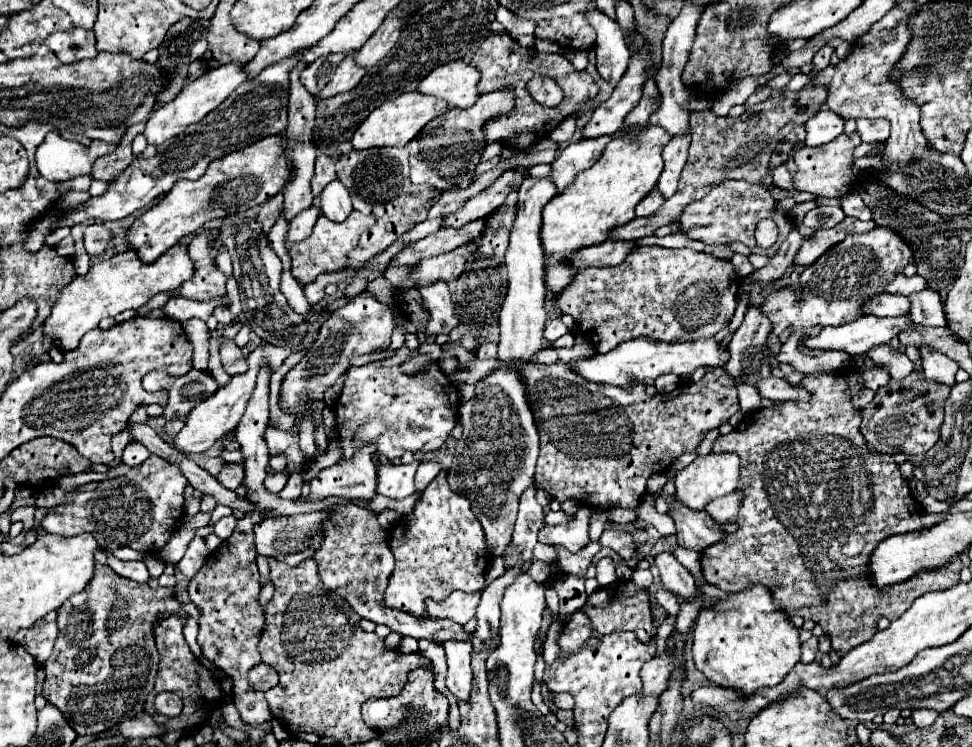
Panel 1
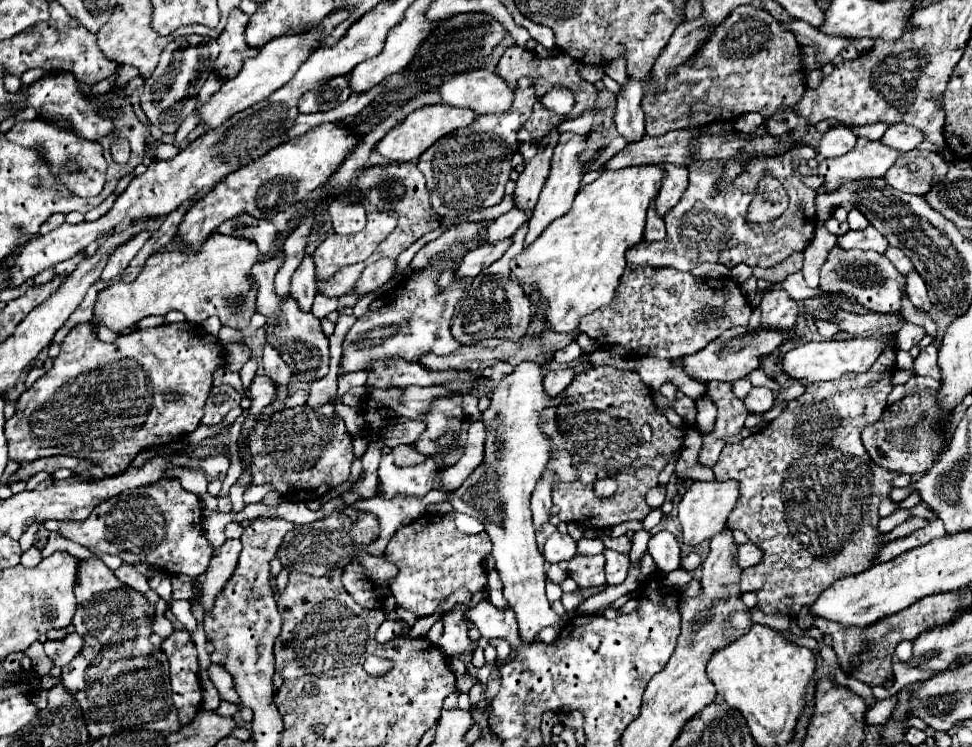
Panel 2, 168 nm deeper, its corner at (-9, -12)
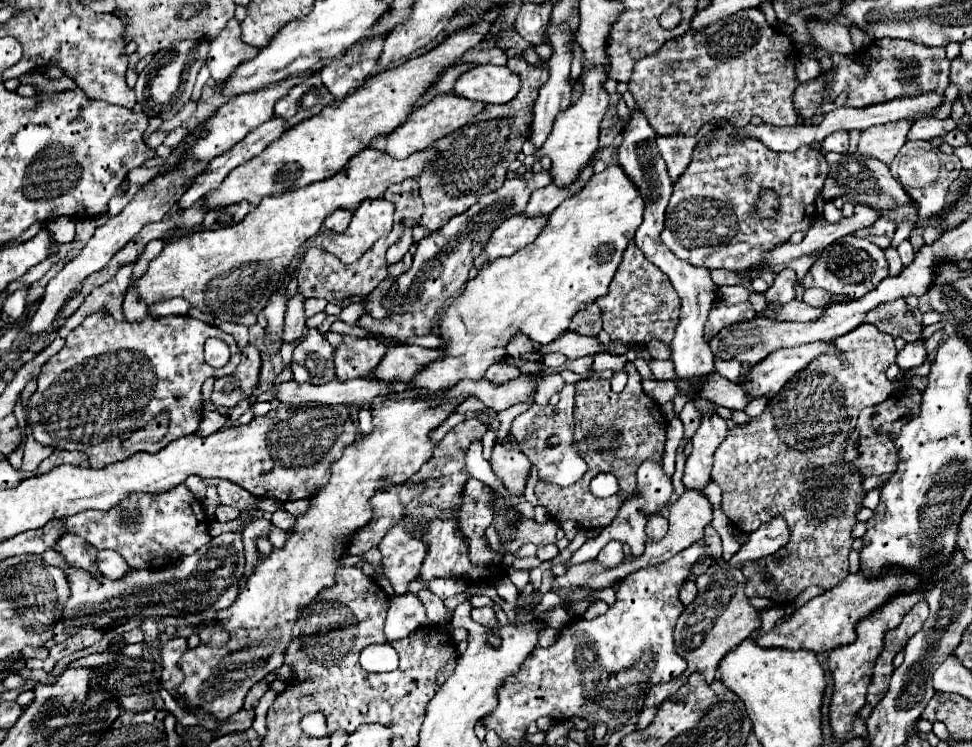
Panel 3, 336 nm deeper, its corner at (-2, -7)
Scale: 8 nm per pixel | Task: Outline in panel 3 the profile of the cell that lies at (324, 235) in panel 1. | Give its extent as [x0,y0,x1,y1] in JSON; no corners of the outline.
[324,200,394,264]

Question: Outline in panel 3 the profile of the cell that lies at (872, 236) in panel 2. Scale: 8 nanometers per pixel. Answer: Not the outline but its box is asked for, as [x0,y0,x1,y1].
[854,218,896,248]

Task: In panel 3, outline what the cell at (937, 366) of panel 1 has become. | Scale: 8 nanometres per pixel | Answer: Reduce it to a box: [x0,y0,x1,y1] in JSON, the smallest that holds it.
[896,340,926,370]

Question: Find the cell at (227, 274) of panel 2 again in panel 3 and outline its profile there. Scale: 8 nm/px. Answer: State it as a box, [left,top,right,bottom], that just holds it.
[136,148,440,326]

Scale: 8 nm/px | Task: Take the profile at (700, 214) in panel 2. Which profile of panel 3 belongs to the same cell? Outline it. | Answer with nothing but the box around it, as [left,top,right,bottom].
[660,128,830,272]

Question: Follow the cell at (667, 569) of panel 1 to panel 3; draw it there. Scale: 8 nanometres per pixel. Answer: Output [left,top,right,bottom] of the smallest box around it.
[646,516,668,538]

